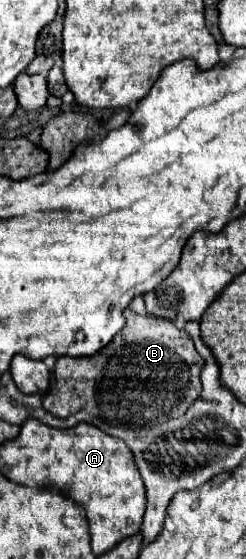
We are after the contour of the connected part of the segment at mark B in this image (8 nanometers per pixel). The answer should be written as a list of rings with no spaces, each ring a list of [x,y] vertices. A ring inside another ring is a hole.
[[[129,308],[123,312],[127,324],[95,356],[57,358],[55,384],[43,398],[43,408],[53,416],[67,418],[85,410],[117,428],[153,428],[171,418],[181,418],[201,392],[203,358],[195,352],[191,336],[171,320],[151,314],[139,316]]]

